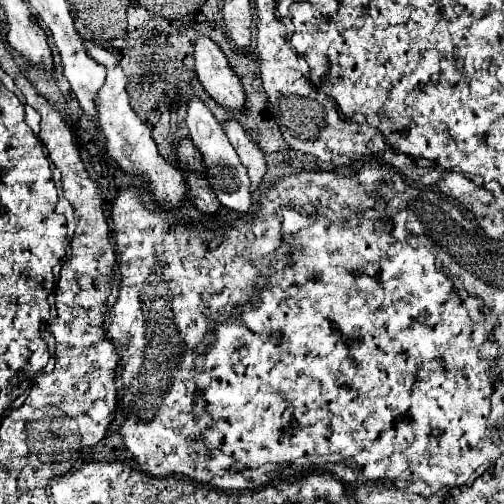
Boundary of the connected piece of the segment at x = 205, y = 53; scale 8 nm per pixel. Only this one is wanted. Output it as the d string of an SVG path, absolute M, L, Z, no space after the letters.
M200 37L194 43L194 61L196 75L208 95L230 111L242 111L246 103L244 87L240 77L230 69L220 47L212 39Z

